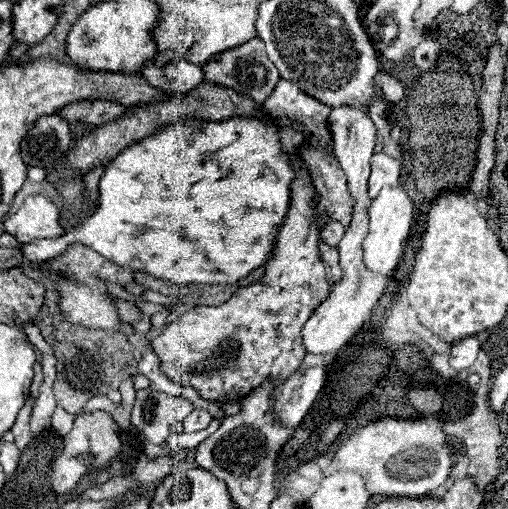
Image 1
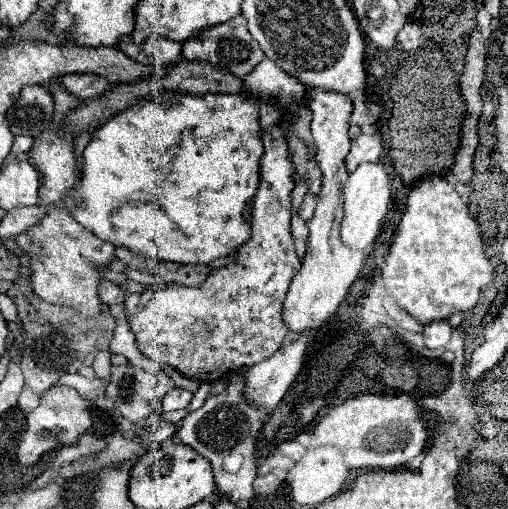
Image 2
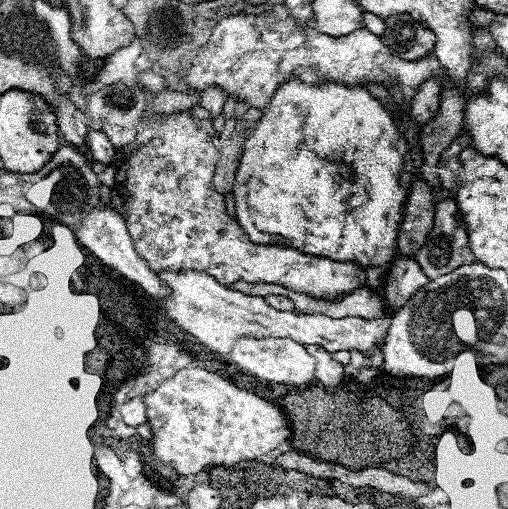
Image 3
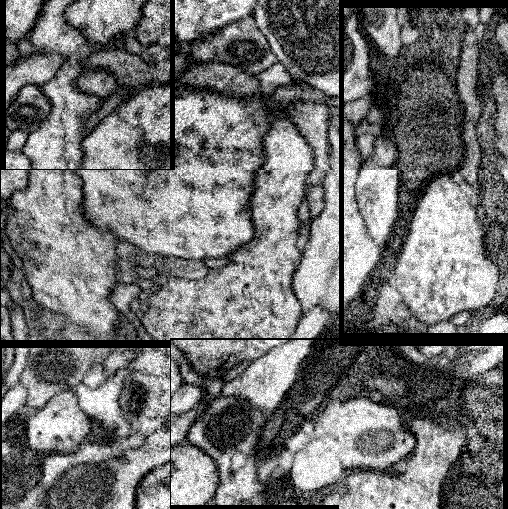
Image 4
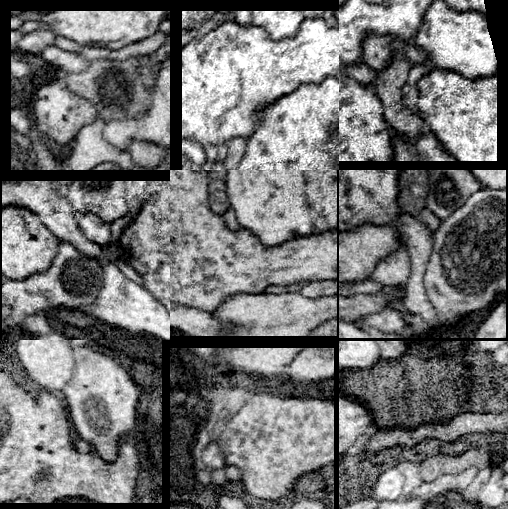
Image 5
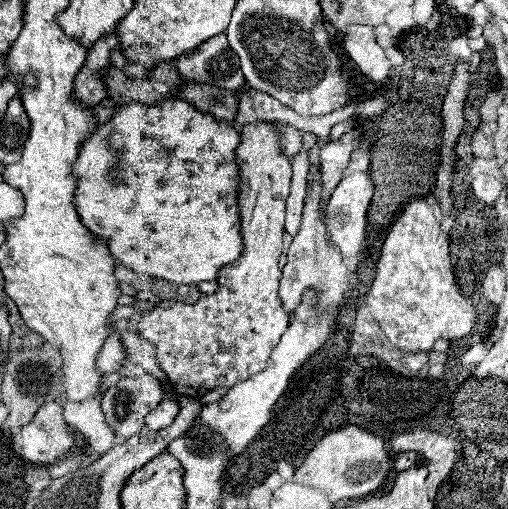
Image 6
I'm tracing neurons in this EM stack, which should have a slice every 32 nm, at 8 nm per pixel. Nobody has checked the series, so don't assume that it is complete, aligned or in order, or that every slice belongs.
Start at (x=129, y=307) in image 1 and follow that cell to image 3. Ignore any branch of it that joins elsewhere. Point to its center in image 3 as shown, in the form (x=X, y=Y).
(x=213, y=99)

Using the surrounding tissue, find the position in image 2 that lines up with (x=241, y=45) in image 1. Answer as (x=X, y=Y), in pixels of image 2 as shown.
(x=222, y=22)

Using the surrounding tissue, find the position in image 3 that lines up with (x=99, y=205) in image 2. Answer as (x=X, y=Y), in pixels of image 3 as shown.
(x=305, y=94)

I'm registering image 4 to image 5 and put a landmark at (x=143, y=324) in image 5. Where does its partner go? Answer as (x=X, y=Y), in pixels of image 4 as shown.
(x=289, y=370)

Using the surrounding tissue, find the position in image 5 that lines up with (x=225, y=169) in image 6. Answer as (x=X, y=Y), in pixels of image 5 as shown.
(x=349, y=214)

